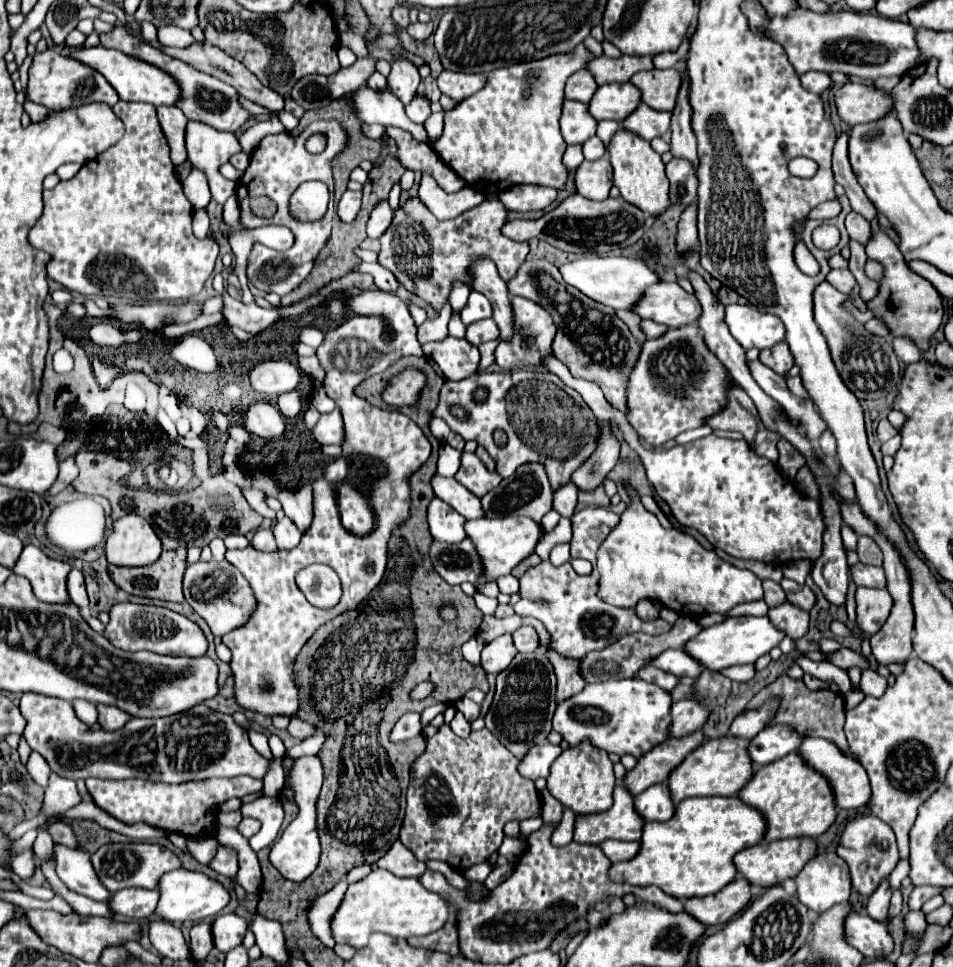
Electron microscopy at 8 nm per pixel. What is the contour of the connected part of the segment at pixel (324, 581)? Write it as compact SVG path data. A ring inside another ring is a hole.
M312 564L296 576L298 588L304 592L306 600L318 608L332 608L342 596L342 586L338 574L324 564Z

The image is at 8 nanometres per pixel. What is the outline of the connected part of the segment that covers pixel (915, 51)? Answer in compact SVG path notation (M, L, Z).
M796 8L786 18L770 22L768 34L780 42L788 54L788 60L798 74L808 70L822 72L844 72L858 78L880 78L880 76L902 76L916 66L922 52L916 44L916 28L908 22L884 18L880 14L816 14L810 10Z

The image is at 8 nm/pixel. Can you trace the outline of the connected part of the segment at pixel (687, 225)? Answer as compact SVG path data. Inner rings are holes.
M696 204L688 206L680 218L680 224L678 224L678 246L680 246L680 252L686 252L690 248L696 248L696 238L698 238L698 232L696 232Z

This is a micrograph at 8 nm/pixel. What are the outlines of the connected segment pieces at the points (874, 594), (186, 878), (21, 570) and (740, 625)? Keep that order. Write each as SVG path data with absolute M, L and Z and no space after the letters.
M856 588L856 624L872 636L882 628L892 608L892 596L886 588Z
M172 870L168 874L164 874L158 882L158 890L160 890L160 900L158 900L158 906L156 906L156 916L166 920L166 922L186 922L186 920L192 920L192 922L198 922L198 920L204 920L204 918L210 918L214 914L218 914L228 902L230 902L230 896L228 896L228 890L208 878L206 874L200 874L200 872L190 872L190 870Z
M24 546L14 572L30 580L32 592L38 600L48 604L68 604L70 596L66 578L70 568L68 562L52 560L36 546Z
M740 616L740 618L728 618L726 622L716 626L704 628L698 636L686 642L684 652L690 658L694 658L698 664L702 664L702 668L714 672L714 670L724 670L728 666L736 666L736 664L752 664L762 654L768 654L774 646L778 646L782 638L784 634L780 634L780 630L772 626L768 616L762 616L762 618Z

